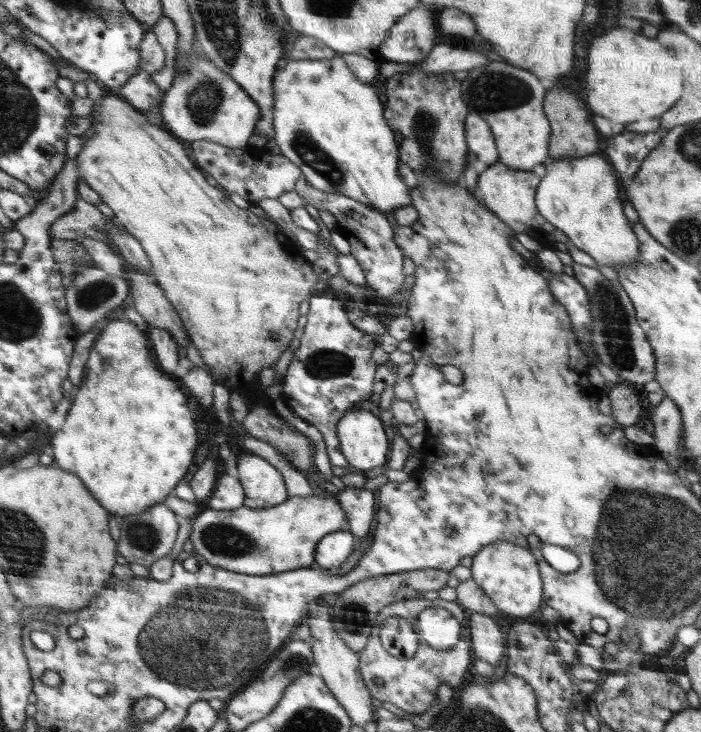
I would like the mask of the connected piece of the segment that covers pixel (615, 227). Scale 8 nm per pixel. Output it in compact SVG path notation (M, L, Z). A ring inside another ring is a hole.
M599 155L559 158L546 165L546 173L537 188L536 203L538 213L550 224L561 229L569 237L572 246L590 254L598 266L610 266L614 269L615 266L635 264L637 261L640 254L640 241L622 212L622 202L618 194L618 178L614 176L612 166Z

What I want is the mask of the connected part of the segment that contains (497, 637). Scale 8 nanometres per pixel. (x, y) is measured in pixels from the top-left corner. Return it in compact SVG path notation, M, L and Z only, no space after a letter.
M480 612L472 613L469 618L472 629L473 651L479 660L496 666L496 662L504 656L504 638L502 630L490 616Z

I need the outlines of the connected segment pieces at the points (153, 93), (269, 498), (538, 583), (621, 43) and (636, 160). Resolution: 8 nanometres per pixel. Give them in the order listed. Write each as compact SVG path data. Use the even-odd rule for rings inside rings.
M138 71L128 84L118 87L118 94L142 112L150 110L152 106L158 106L160 109L163 101L160 99L158 86L152 81L151 76L143 71Z
M249 453L237 462L239 482L245 493L244 506L263 509L289 499L282 474L264 458Z
M503 540L487 544L472 560L472 579L491 597L499 610L518 618L536 612L542 602L542 577L540 564L531 550L524 545L514 544L513 541Z
M624 27L608 30L592 41L584 75L586 98L594 114L623 125L664 114L683 95L685 86L672 51L656 38Z
M624 130L619 135L608 138L606 156L614 164L614 168L618 169L618 174L622 176L624 182L628 183L638 172L648 152L658 144L660 144L658 132L644 134Z

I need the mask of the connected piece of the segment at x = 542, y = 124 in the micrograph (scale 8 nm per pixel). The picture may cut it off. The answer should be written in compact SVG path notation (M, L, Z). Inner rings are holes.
M504 61L490 62L490 66L467 72L468 76L461 81L466 84L466 104L470 104L470 113L477 113L488 120L496 137L500 162L523 171L530 171L544 162L549 156L552 139L552 125L544 109L548 85L536 74Z

